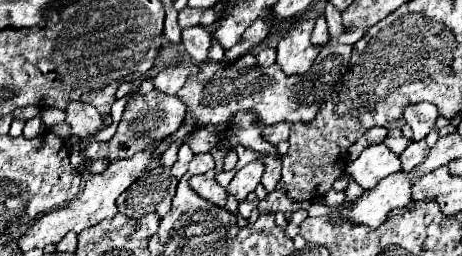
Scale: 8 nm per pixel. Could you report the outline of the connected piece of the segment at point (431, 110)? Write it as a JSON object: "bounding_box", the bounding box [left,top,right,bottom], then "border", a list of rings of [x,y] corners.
{"bounding_box":[404,102,438,140],"border":[[[418,102],[418,104],[408,104],[404,108],[404,120],[410,124],[412,128],[412,140],[424,140],[424,136],[432,130],[436,118],[438,118],[438,110],[434,104],[430,102]]]}

